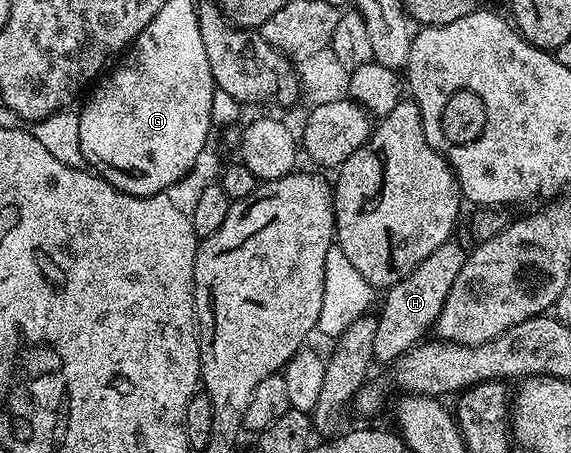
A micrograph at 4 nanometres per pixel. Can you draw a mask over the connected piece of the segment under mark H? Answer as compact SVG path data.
M456 241L446 242L436 249L436 253L428 253L404 281L385 292L386 300L382 303L382 312L377 312L376 341L374 342L375 360L393 364L406 352L423 342L426 330L433 328L438 322L440 309L444 309L444 301L448 301L448 289L452 289L452 281L456 281L456 273L464 265L467 252L462 251Z

